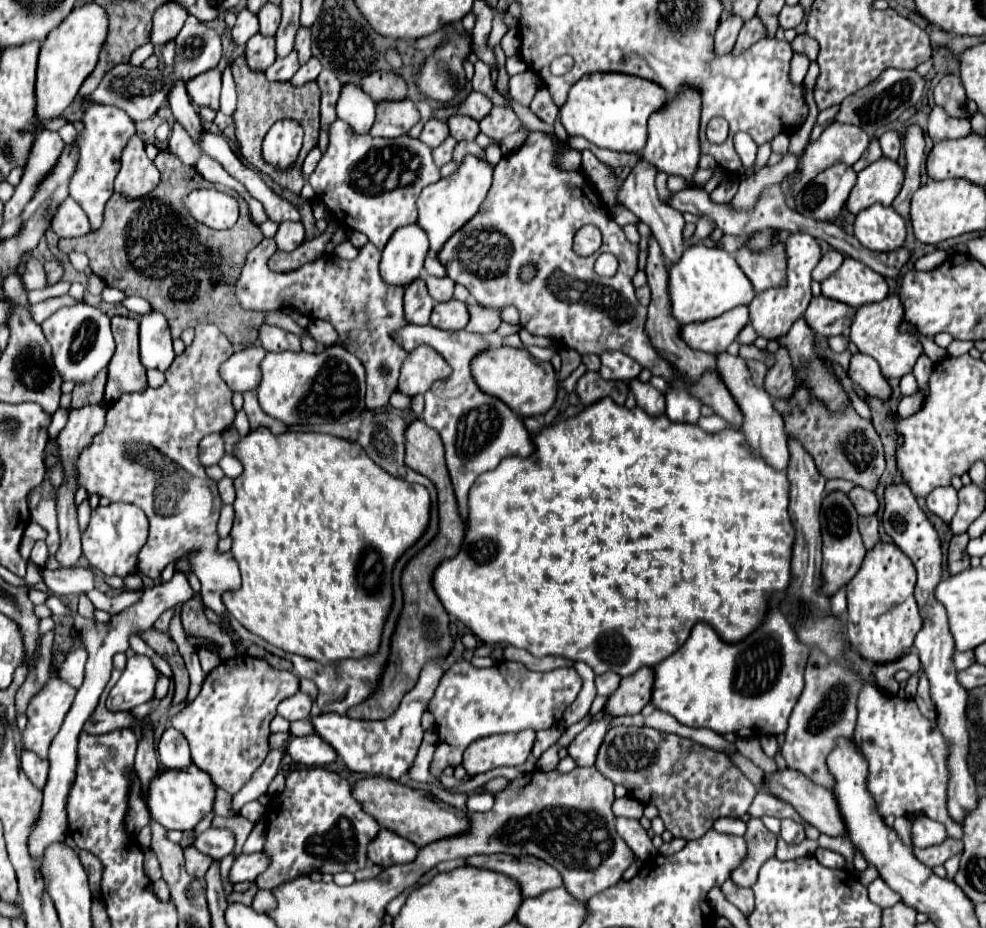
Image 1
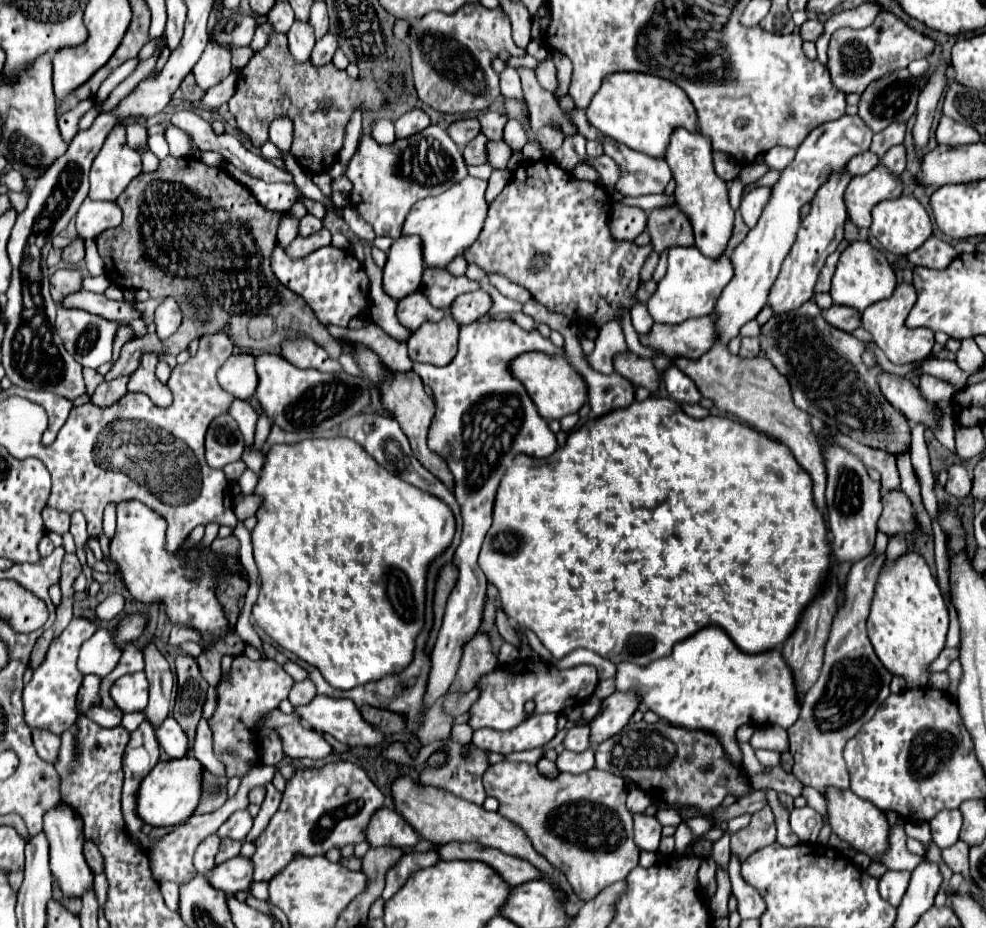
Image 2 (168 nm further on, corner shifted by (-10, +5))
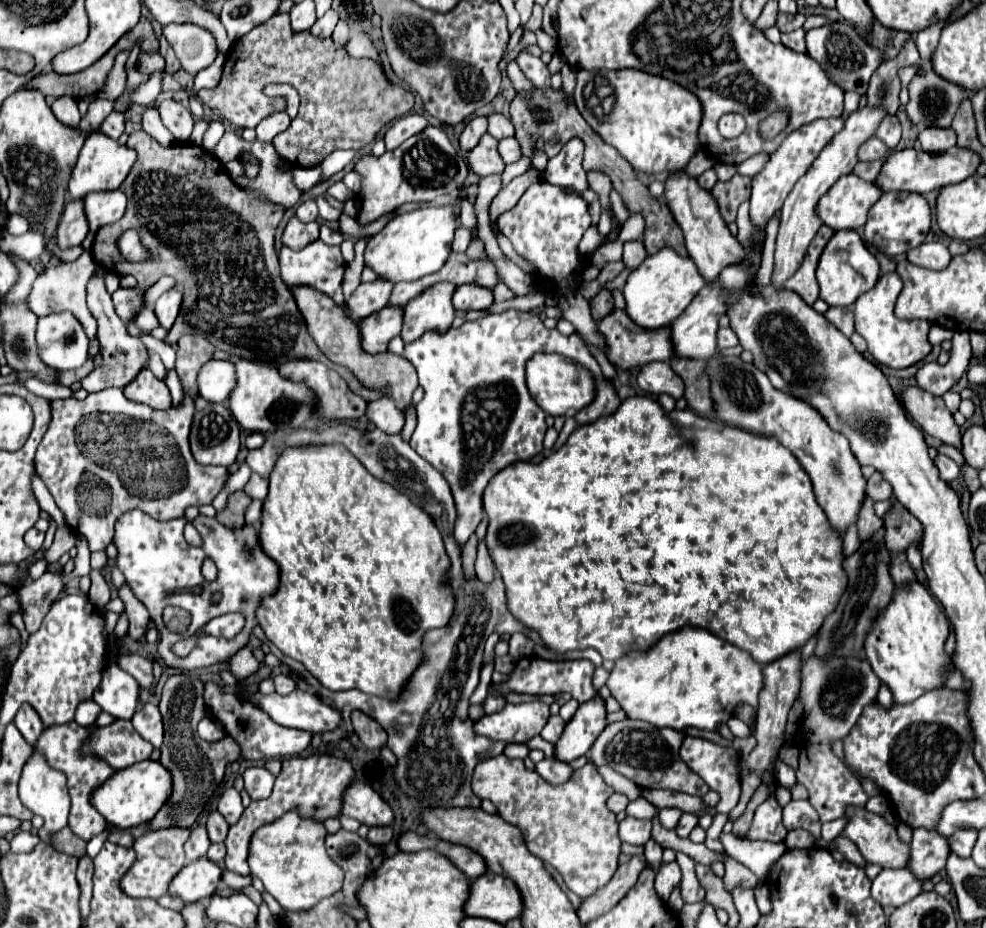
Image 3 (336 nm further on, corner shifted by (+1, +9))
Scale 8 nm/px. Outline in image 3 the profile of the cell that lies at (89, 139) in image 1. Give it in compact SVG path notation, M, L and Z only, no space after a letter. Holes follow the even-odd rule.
M101 131L87 135L83 149L79 153L77 165L73 169L73 177L69 181L71 199L81 199L91 191L113 191L113 189L117 189L123 183L123 179L127 177L133 163L135 163L135 151L131 151L129 147L119 145L115 139L107 137Z

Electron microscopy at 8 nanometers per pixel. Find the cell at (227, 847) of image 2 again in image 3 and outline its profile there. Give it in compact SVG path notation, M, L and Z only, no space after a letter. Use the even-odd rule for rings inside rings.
M213 811L213 813L209 813L209 817L207 817L207 831L209 831L211 843L221 843L221 841L225 841L225 837L227 837L229 825L227 825L227 821L223 821L223 817L221 817L217 811Z

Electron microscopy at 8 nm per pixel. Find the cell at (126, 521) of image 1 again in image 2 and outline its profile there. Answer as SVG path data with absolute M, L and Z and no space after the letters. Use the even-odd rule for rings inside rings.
M122 501L118 505L118 529L114 539L110 541L110 555L120 565L120 573L126 581L130 595L146 605L164 603L166 617L170 623L180 623L184 627L196 629L202 639L202 653L212 649L218 639L224 639L230 631L234 631L226 619L222 605L216 599L218 579L224 575L240 575L248 581L248 571L240 563L240 559L232 555L216 555L210 547L198 551L196 543L192 549L186 549L186 543L170 553L166 549L166 519L160 517L150 507L140 501ZM196 571L200 571L200 579L196 579Z

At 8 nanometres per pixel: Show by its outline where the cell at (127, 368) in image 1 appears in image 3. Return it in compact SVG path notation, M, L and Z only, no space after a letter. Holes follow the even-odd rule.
M147 367L139 371L139 375L123 387L125 397L145 403L151 409L169 409L171 407L171 395L163 381L159 381Z

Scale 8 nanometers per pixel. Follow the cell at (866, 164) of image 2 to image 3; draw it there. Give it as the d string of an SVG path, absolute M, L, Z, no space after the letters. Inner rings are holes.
M871 137L869 141L865 141L861 147L859 147L859 151L857 151L857 157L859 157L859 161L871 161L871 159L879 159L879 157L885 157L889 151L887 151L887 147L879 141L879 139L875 139L875 137Z

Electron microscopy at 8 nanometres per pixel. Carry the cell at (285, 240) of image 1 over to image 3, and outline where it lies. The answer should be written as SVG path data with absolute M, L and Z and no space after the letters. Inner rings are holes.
M303 201L297 211L295 211L297 219L303 221L303 223L309 223L309 221L315 221L317 219L317 205L315 201Z

